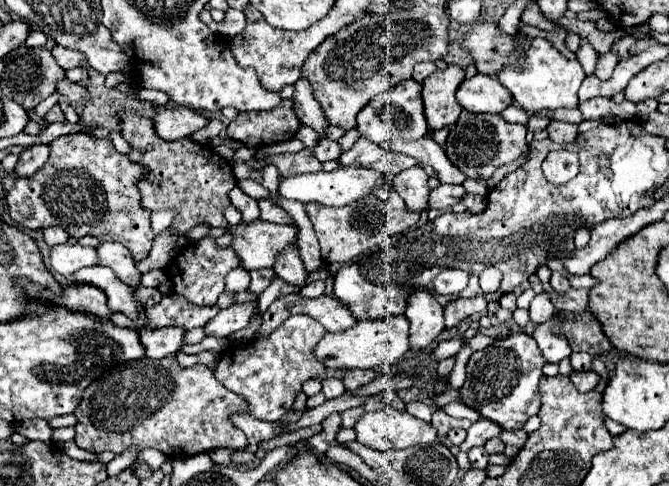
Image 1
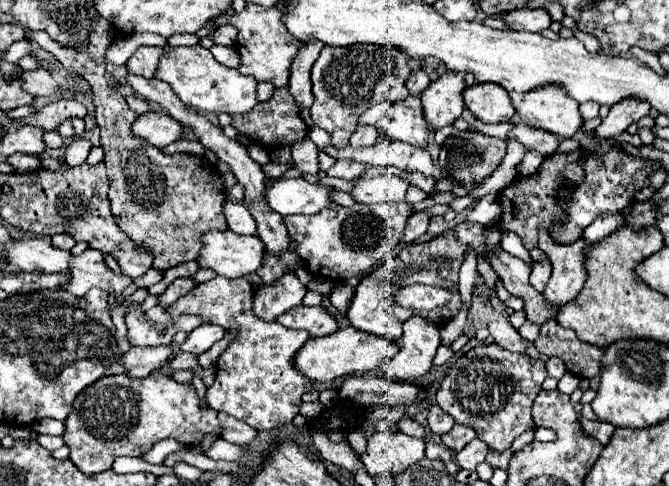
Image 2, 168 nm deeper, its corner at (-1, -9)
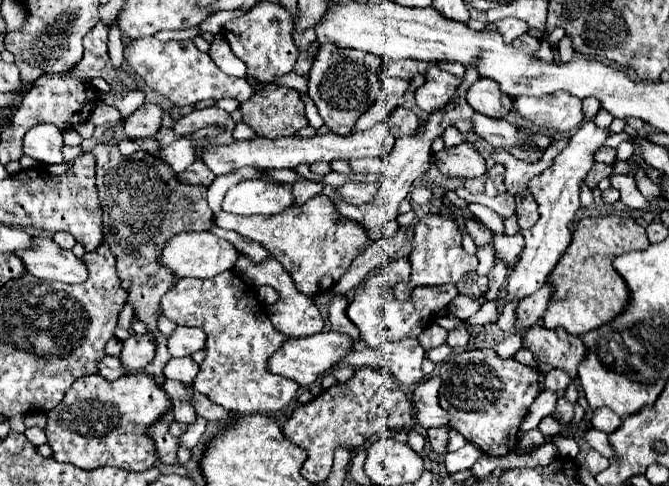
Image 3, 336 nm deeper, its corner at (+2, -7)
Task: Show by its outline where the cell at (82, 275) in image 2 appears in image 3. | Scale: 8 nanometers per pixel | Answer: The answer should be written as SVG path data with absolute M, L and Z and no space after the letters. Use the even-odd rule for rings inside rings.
M36 237L36 247L24 253L16 253L28 273L44 281L60 283L84 283L88 279L88 269L72 251L60 249L48 237Z

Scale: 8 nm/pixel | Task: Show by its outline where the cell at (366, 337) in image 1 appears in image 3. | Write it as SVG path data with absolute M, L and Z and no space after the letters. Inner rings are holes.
M322 331L316 335L308 337L298 337L298 339L288 339L288 345L282 345L274 355L272 361L268 361L268 371L276 375L284 375L286 379L296 381L298 385L310 385L314 383L324 371L332 369L338 365L348 353L352 353L356 347L356 341L344 333L336 331Z

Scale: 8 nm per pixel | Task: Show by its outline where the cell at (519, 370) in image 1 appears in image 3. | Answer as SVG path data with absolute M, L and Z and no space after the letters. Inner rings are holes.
M472 349L472 351L462 351L450 355L442 365L440 365L440 377L442 377L442 387L440 387L440 407L448 413L450 417L450 427L458 429L470 443L478 445L486 455L506 455L516 449L518 445L518 431L520 425L538 395L538 377L540 373L530 367L522 365L518 361L502 359L494 349Z

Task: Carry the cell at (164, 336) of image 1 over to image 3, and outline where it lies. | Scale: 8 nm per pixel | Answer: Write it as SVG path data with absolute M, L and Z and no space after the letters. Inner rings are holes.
M106 355L106 357L100 361L98 369L100 369L100 375L102 375L104 379L108 379L108 381L116 381L118 377L124 375L124 365L122 365L120 357L108 357L108 355Z

